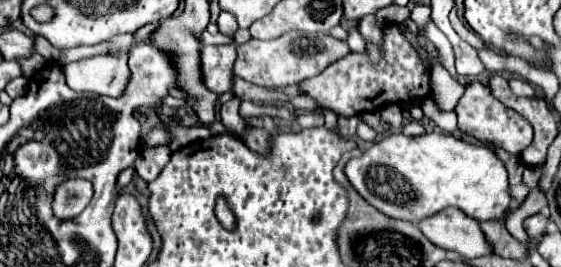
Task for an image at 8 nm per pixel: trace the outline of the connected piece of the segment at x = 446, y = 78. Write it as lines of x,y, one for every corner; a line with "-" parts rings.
433,66
431,68
431,88
433,88
433,102
437,104
439,110
449,112
455,108
459,96
463,94
463,84
455,80
443,66

